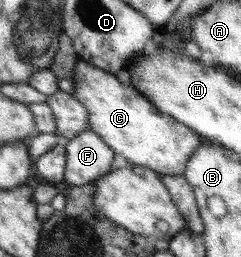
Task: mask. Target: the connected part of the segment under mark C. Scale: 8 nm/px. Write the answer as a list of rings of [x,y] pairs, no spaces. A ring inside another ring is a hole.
[[[81,58],[75,63],[71,79],[75,86],[71,93],[87,108],[89,130],[95,132],[113,150],[114,154],[119,154],[131,163],[149,168],[162,175],[183,176],[187,160],[200,146],[200,138],[194,136],[189,127],[185,127],[173,116],[159,111],[149,99],[145,99],[141,92],[137,91],[137,87],[130,80],[105,72]]]

